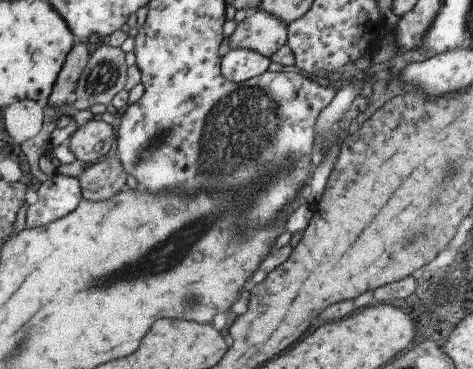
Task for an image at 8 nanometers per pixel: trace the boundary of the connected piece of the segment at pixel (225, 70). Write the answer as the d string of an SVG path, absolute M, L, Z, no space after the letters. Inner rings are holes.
M230 48L220 60L220 73L234 83L263 75L270 64L270 60L260 56L254 50L244 48Z

